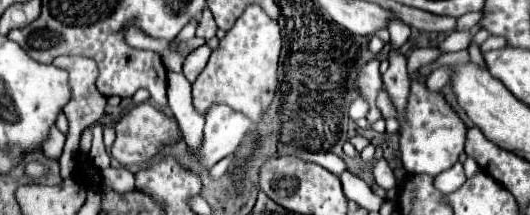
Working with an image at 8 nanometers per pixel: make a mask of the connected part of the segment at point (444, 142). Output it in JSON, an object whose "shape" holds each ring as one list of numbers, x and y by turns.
{"shape":[[417,73,411,81,411,95,405,115,405,125,401,125,401,157,407,173,427,173,439,175,441,171,453,167,465,145,465,125,455,115,455,111,439,93,429,93,423,83,417,81]]}

